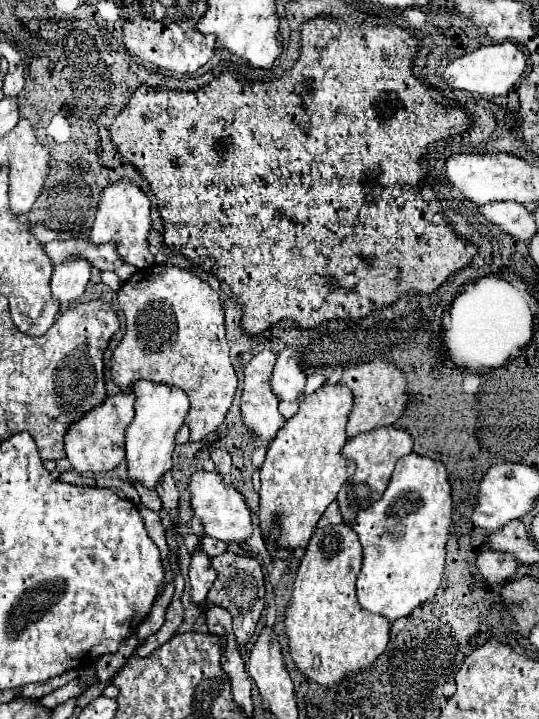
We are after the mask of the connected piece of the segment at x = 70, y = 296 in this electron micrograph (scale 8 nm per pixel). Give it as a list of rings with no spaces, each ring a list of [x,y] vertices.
[[[68,256],[60,264],[54,266],[54,274],[50,278],[50,288],[54,298],[62,304],[68,306],[70,302],[76,302],[90,280],[90,264],[84,258]]]

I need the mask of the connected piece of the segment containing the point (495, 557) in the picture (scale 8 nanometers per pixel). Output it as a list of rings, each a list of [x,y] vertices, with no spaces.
[[[486,550],[478,556],[476,566],[478,566],[484,580],[488,580],[490,584],[502,584],[502,582],[506,582],[508,578],[514,576],[518,562],[512,554]]]

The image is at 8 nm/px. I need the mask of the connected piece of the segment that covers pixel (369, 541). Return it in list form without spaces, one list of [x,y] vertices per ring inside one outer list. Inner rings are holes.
[[[408,454],[396,462],[394,474],[384,496],[378,502],[372,502],[366,510],[360,510],[352,522],[354,532],[360,538],[364,548],[362,572],[358,576],[358,602],[362,608],[386,616],[394,622],[400,616],[408,616],[416,606],[424,604],[430,596],[436,594],[446,560],[446,540],[452,526],[452,488],[450,474],[440,460],[432,460],[418,454]],[[390,526],[394,532],[390,534]]]

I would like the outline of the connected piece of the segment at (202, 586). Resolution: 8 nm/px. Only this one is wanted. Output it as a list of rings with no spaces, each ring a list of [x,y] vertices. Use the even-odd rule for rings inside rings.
[[[196,550],[192,554],[190,562],[190,592],[192,592],[192,602],[202,604],[206,600],[208,590],[212,588],[212,582],[216,580],[216,570],[210,564],[210,556],[204,554],[202,550]]]

